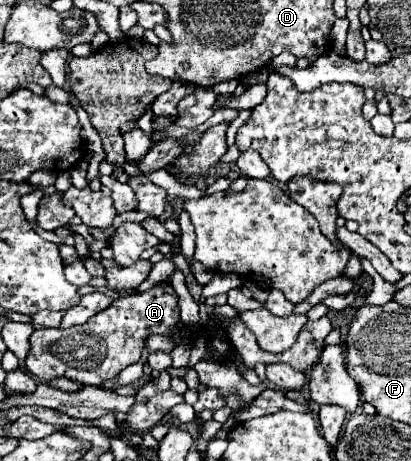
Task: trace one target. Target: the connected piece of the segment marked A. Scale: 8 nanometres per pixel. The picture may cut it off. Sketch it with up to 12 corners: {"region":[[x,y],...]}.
{"region":[[170,283],[118,297],[70,329],[36,329],[26,369],[114,379],[148,335],[180,331]]}

